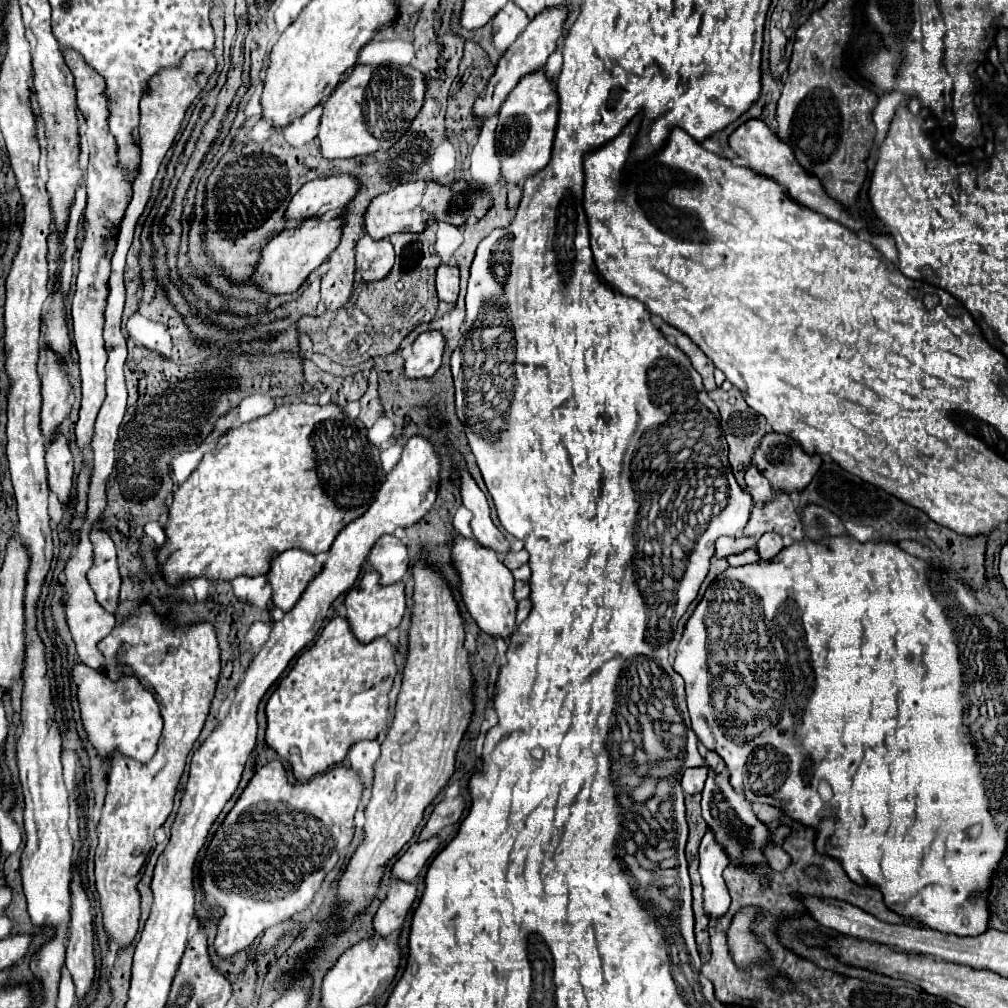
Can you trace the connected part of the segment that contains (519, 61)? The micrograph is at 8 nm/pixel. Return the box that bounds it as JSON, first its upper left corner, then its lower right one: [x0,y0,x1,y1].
[474,6,566,122]

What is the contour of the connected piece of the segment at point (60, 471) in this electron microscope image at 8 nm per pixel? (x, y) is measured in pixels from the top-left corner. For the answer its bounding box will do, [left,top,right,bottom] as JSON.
[46,430,72,504]

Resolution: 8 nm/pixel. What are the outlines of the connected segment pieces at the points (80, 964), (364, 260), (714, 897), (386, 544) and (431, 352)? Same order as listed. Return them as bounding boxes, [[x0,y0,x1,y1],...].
[[66,868,94,998],[356,236,394,282],[700,830,730,918],[368,536,410,584],[404,332,444,378]]

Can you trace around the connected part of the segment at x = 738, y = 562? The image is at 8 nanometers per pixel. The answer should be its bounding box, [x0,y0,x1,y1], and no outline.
[726,550,760,566]

